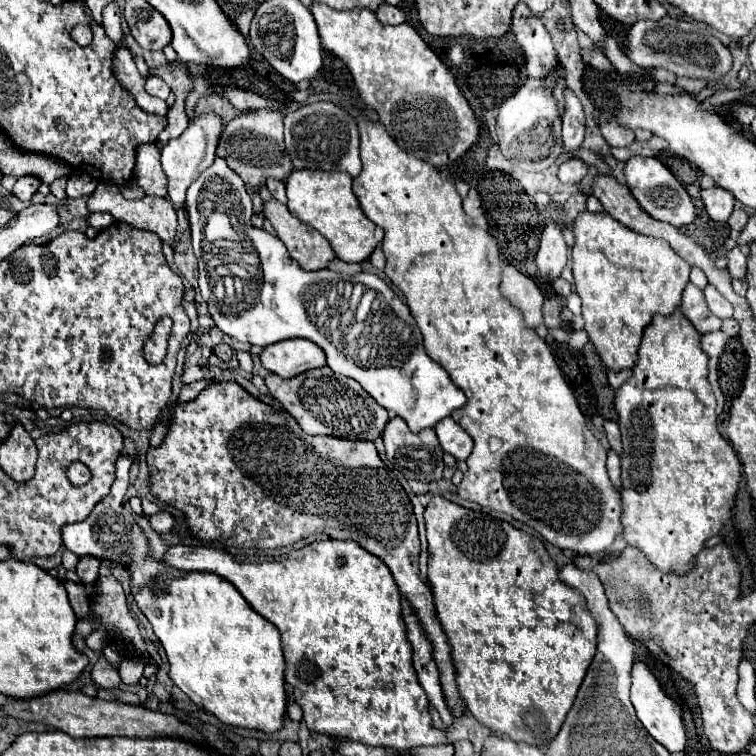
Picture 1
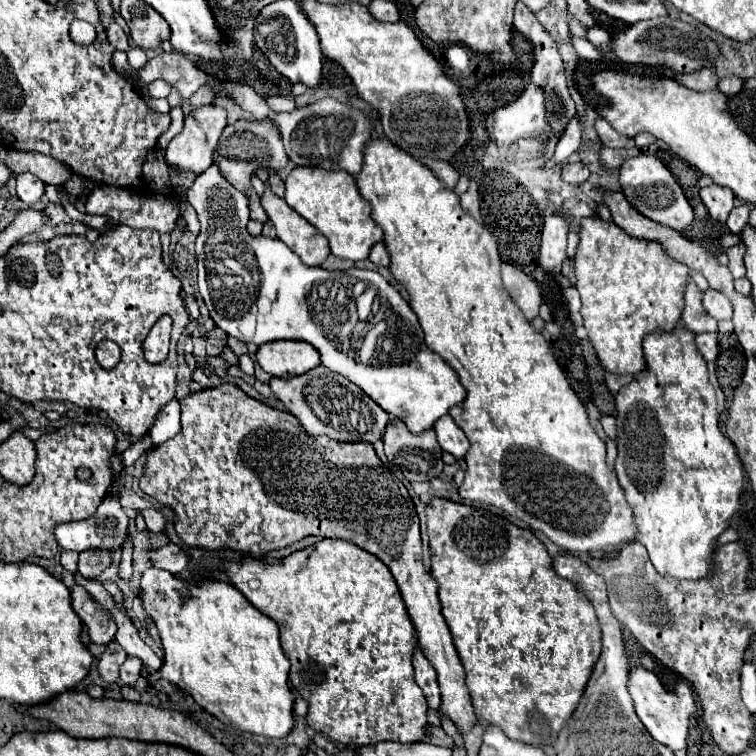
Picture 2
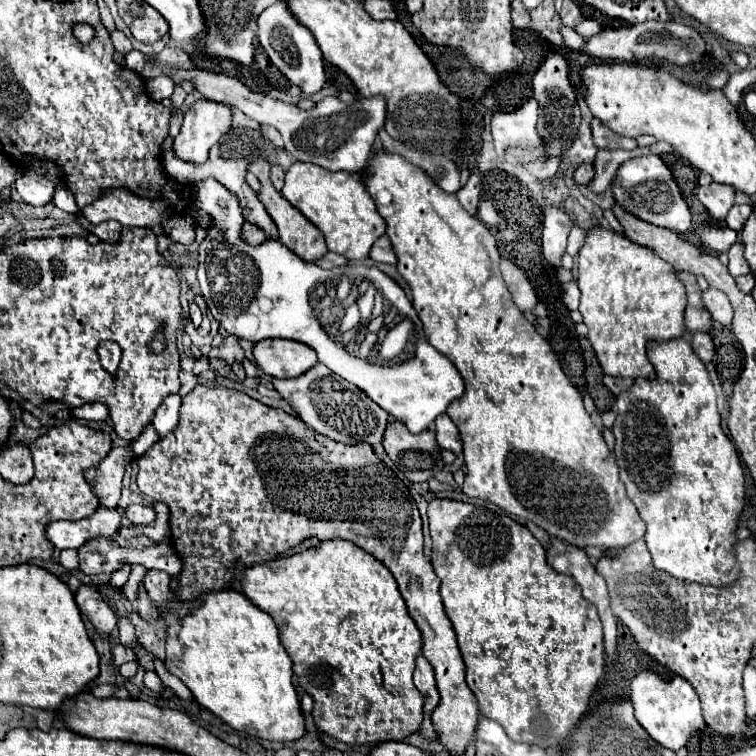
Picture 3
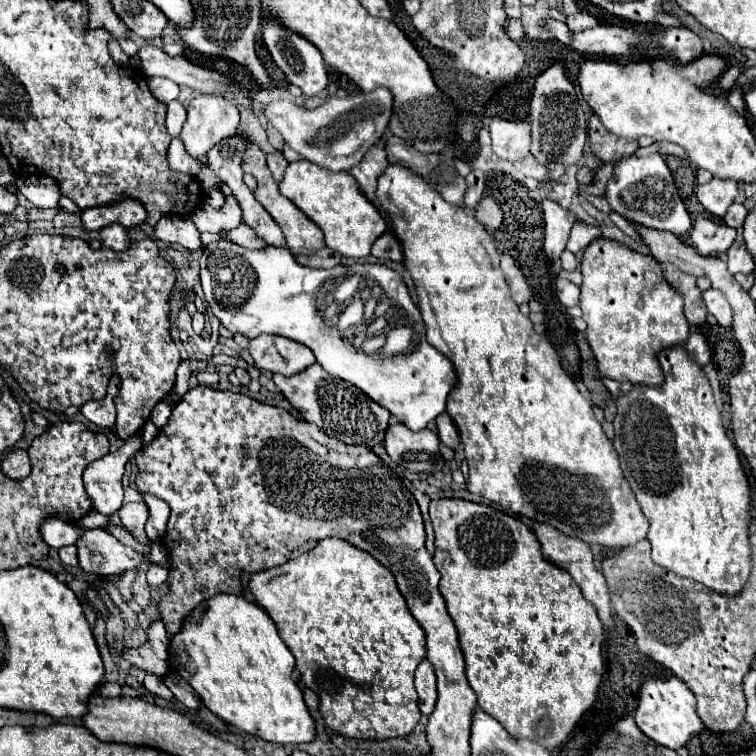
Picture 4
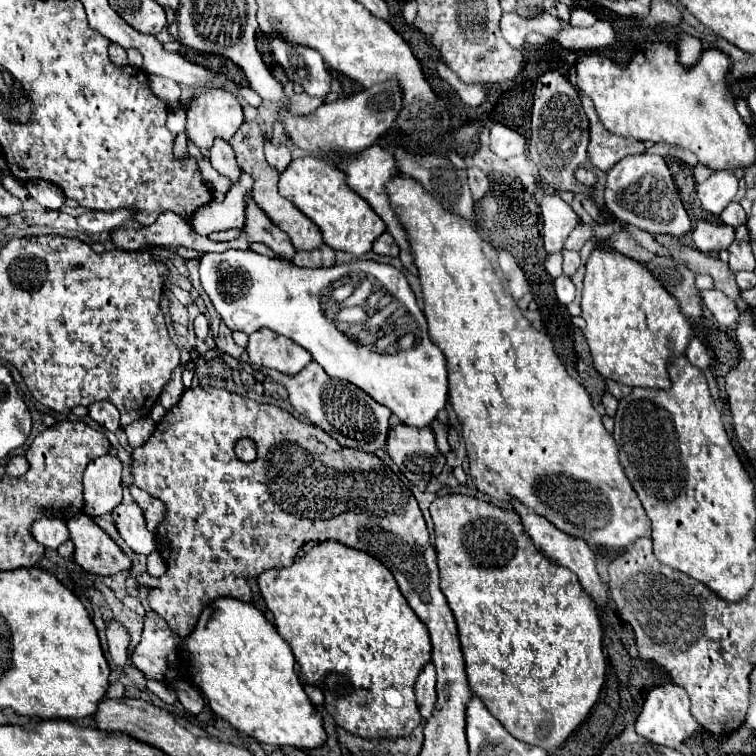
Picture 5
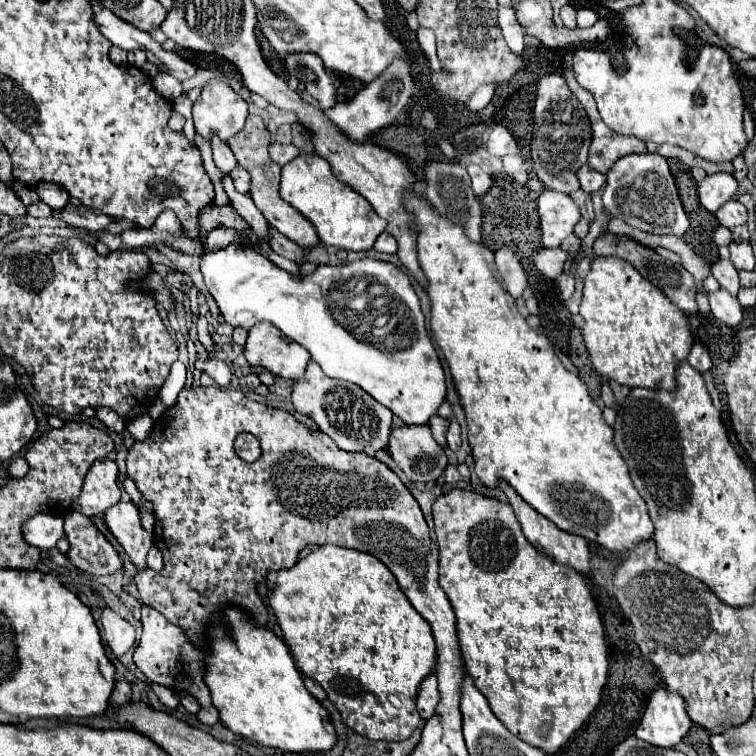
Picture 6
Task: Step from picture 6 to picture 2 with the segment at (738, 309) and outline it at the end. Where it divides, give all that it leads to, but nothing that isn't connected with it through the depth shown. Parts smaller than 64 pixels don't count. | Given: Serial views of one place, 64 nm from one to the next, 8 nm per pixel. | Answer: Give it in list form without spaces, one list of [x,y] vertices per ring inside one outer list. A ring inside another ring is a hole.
[[[708,288],[704,292],[702,304],[704,304],[706,312],[710,316],[714,316],[716,320],[730,320],[732,318],[732,304],[730,304],[730,300],[722,292],[718,292],[718,290]]]

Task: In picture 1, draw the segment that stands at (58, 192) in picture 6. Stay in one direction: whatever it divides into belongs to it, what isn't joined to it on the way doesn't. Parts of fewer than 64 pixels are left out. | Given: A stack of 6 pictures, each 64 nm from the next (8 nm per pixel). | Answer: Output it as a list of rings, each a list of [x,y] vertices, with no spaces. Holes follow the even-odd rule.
[[[22,176],[22,178],[18,178],[18,182],[14,184],[12,194],[26,202],[26,200],[30,200],[30,198],[36,194],[38,186],[40,186],[40,180],[36,180],[34,176]]]

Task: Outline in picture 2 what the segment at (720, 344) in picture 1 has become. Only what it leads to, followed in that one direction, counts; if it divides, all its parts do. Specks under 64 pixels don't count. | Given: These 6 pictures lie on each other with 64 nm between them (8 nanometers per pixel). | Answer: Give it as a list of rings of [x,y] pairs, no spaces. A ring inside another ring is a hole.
[[[698,334],[696,348],[704,360],[714,360],[718,356],[718,334]]]

